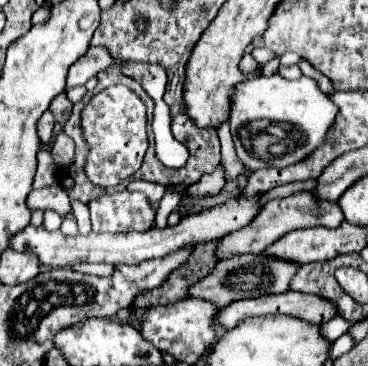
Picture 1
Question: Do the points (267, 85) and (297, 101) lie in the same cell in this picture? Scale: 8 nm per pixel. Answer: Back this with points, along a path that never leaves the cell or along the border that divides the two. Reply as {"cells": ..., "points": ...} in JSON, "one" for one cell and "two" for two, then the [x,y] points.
{"cells":"one","points":[[279,97]]}

